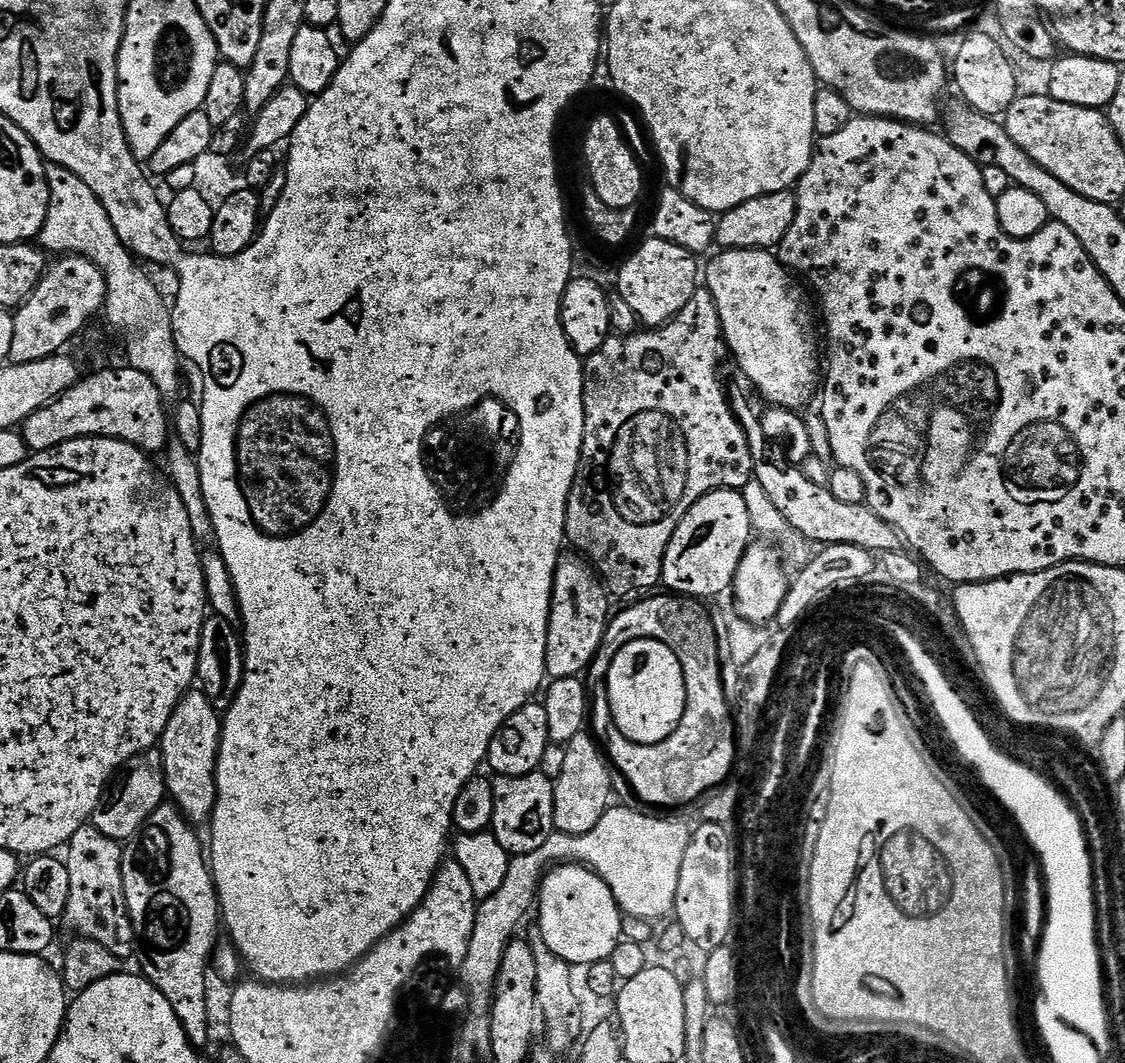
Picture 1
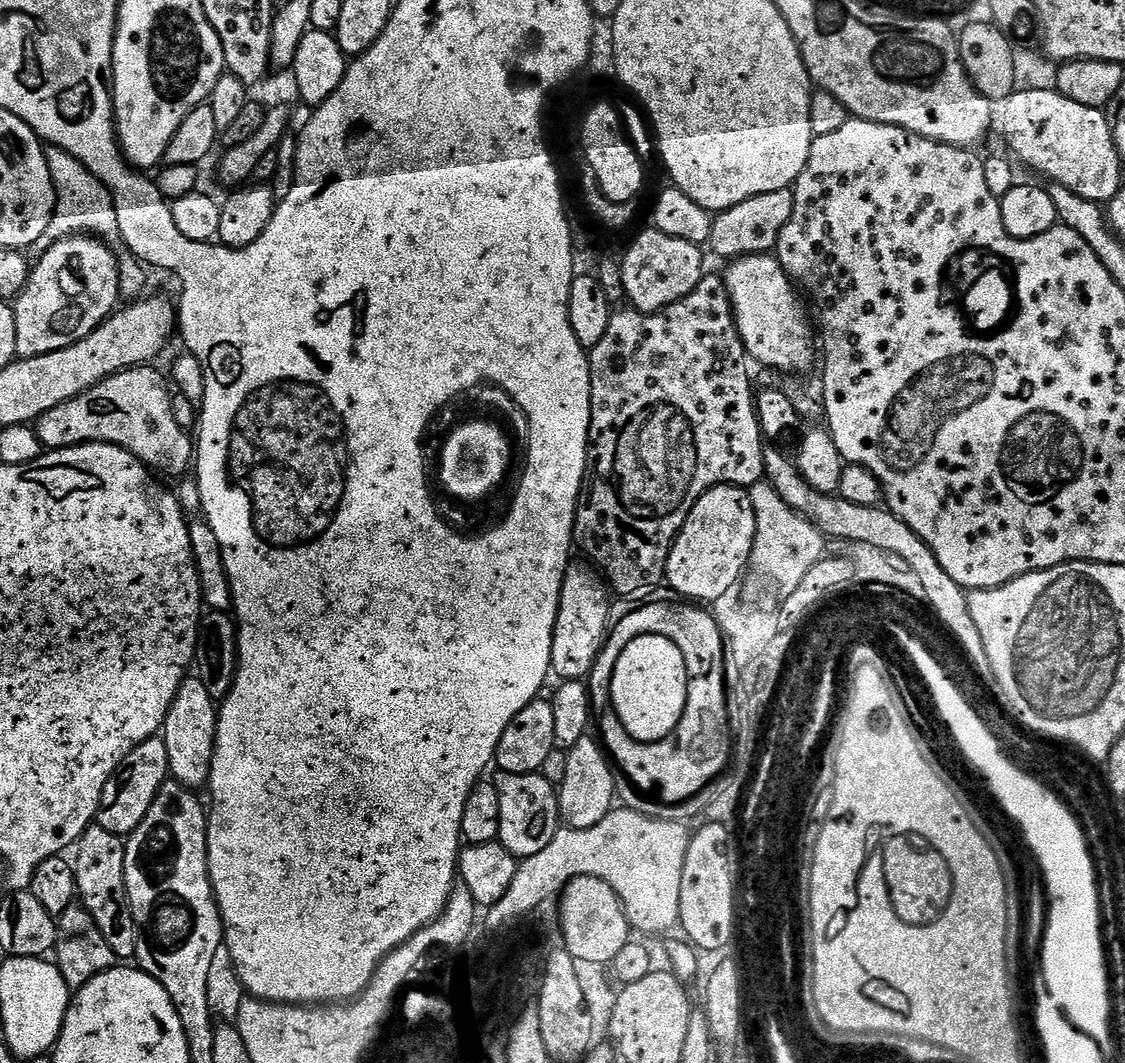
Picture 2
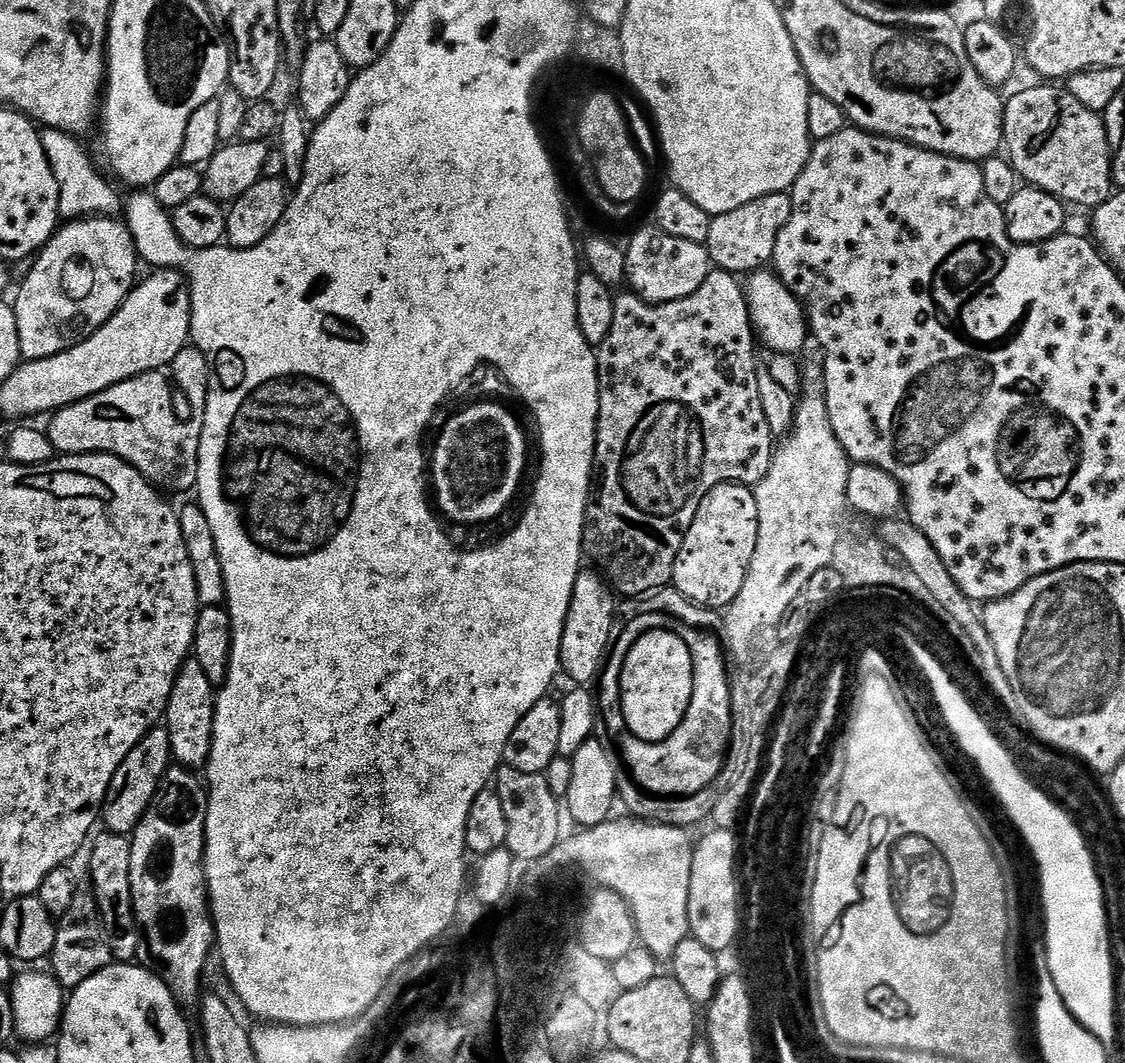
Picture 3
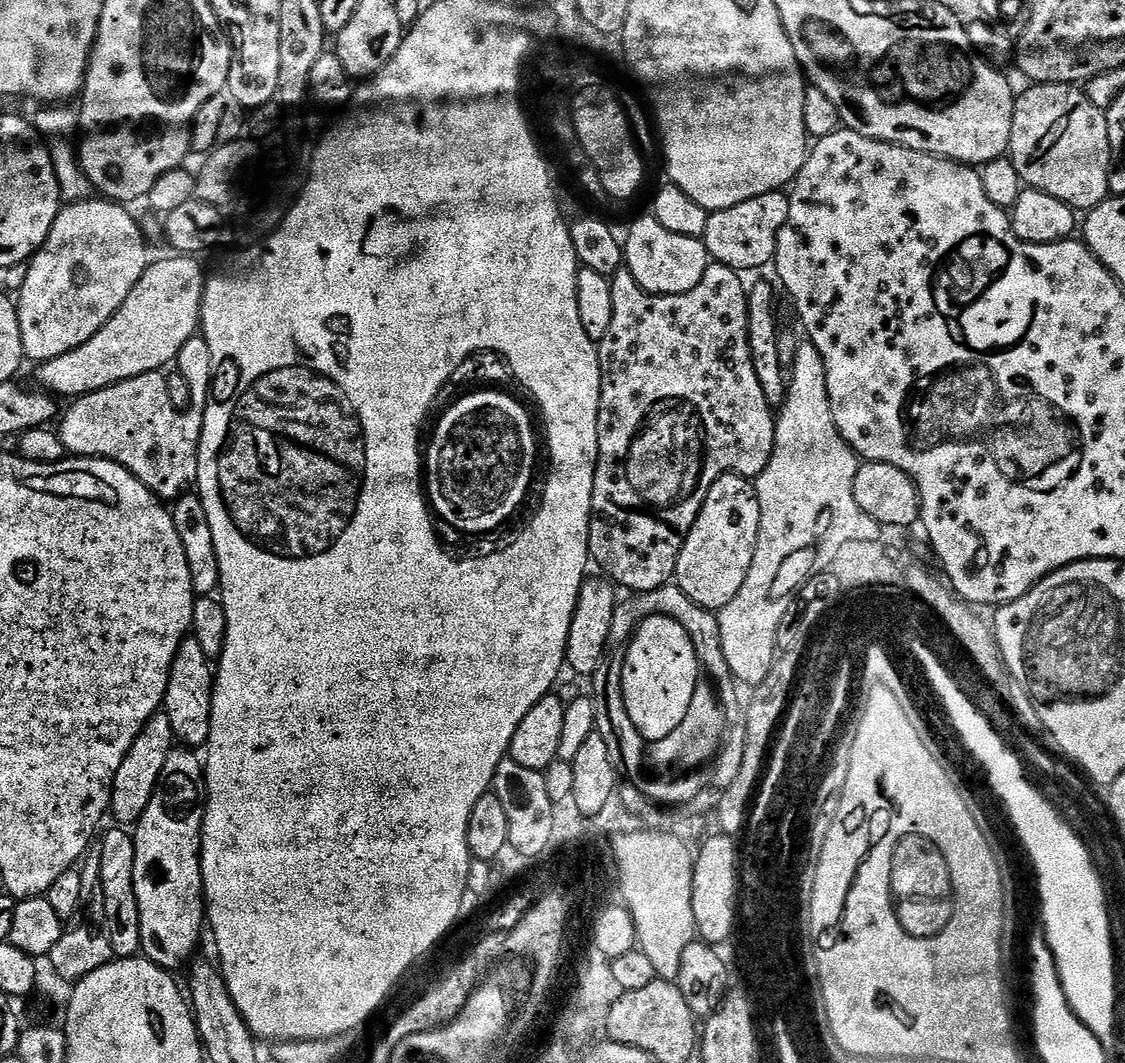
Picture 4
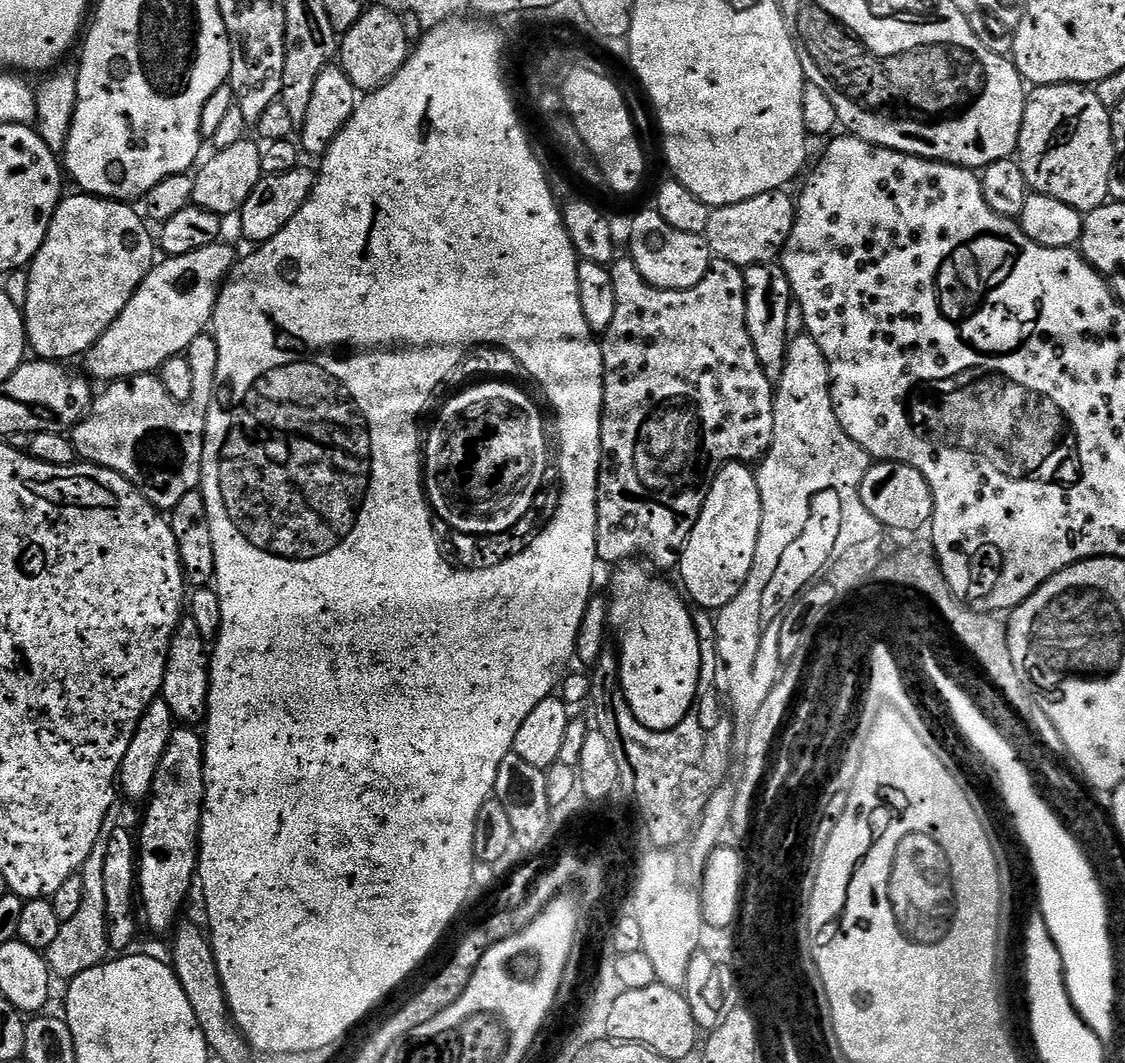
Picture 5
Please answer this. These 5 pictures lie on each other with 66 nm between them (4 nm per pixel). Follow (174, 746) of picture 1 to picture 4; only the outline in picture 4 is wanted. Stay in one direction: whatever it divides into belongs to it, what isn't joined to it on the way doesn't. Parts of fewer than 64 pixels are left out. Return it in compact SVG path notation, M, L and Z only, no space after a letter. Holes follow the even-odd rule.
M185 638L180 643L180 649L172 663L162 708L170 718L173 737L181 745L193 750L203 749L208 743L212 725L213 683L214 668L210 659L202 652L202 648L195 638Z

